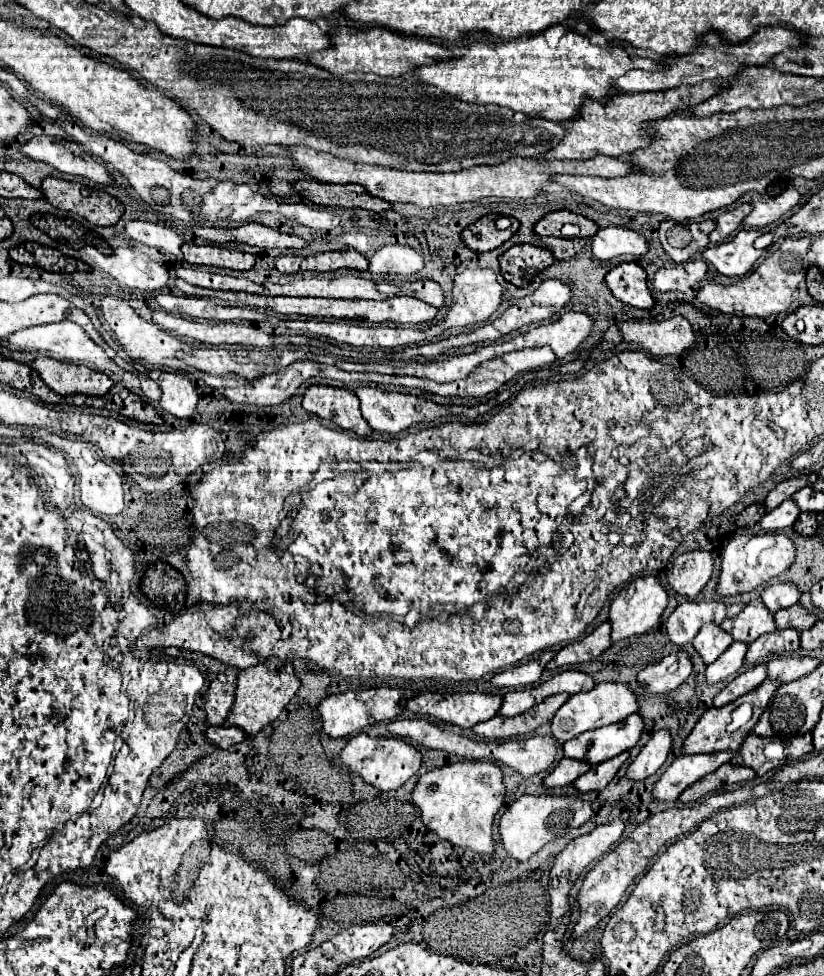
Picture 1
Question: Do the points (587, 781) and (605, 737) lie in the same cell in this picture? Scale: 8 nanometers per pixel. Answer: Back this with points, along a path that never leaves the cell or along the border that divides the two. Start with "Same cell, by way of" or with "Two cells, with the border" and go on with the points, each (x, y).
Two cells, with the border (591, 765), (598, 765), (600, 762), (605, 762), (606, 760), (610, 760), (610, 758), (614, 758), (614, 756), (618, 756), (618, 754), (620, 754)

